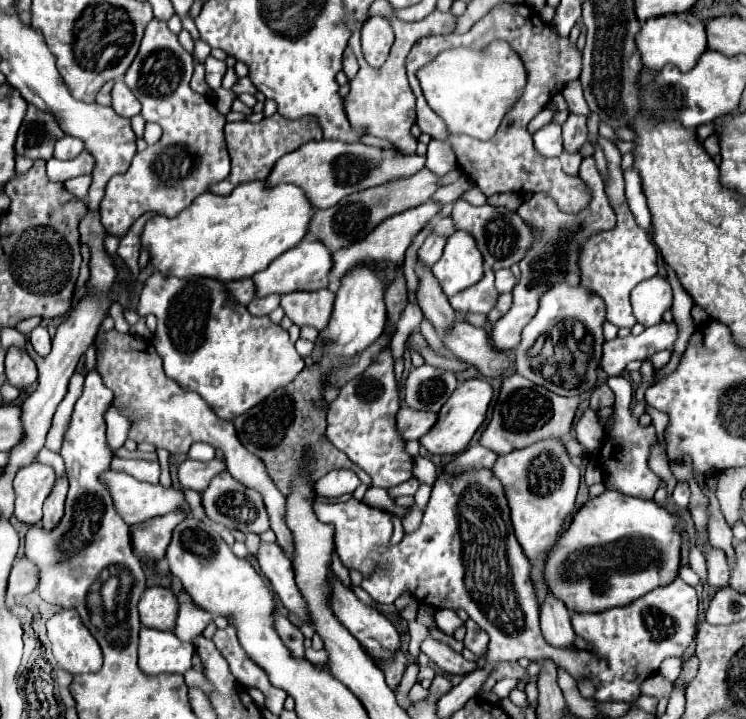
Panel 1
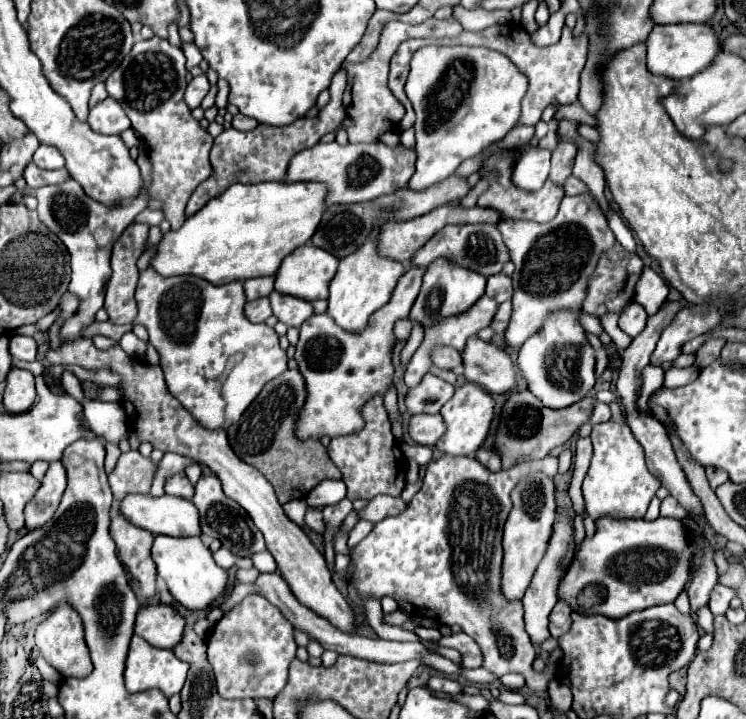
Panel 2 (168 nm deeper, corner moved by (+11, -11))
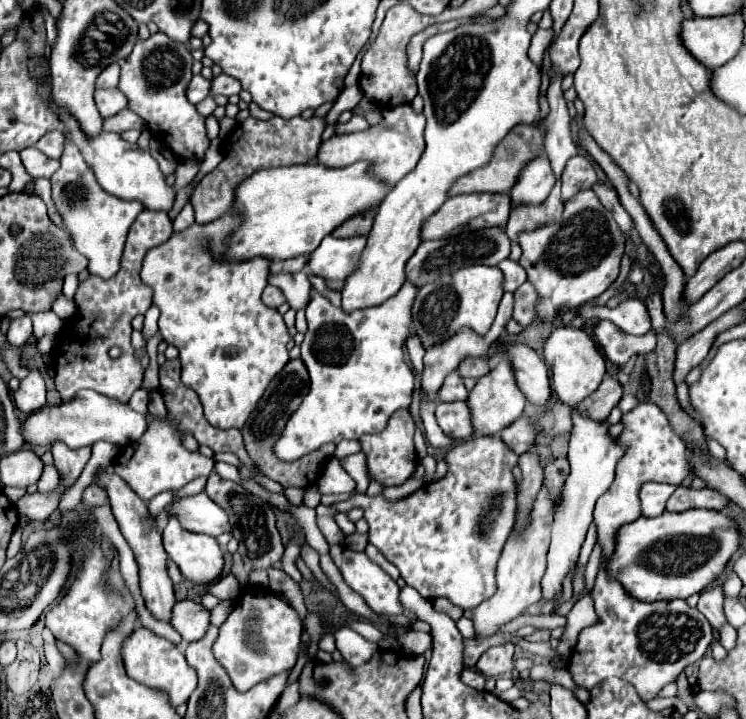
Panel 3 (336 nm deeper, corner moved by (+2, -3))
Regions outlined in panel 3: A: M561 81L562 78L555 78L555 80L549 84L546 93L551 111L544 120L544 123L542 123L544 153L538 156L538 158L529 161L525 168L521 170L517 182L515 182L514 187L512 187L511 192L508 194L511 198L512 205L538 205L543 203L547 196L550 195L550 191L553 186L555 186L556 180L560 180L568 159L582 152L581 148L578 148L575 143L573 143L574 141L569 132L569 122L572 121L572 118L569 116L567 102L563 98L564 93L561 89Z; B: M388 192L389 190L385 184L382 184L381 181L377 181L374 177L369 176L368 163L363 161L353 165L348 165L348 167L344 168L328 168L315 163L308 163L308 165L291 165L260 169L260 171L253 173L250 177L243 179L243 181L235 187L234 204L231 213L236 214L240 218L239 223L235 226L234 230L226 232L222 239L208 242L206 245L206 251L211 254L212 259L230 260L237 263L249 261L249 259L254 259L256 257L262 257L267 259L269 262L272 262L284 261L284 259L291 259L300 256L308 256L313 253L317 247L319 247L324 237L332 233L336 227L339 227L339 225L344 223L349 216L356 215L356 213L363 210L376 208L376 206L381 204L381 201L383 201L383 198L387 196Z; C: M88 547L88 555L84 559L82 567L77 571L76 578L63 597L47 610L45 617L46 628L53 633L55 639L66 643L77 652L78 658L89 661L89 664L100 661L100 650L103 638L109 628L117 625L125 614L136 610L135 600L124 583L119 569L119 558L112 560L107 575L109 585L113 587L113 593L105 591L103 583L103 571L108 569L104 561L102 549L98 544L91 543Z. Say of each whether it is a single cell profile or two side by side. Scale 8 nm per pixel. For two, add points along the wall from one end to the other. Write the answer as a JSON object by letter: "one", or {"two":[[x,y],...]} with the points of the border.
{"A":{"two":[[544,151],[550,165],[556,179]]},"B":"one","C":"one"}

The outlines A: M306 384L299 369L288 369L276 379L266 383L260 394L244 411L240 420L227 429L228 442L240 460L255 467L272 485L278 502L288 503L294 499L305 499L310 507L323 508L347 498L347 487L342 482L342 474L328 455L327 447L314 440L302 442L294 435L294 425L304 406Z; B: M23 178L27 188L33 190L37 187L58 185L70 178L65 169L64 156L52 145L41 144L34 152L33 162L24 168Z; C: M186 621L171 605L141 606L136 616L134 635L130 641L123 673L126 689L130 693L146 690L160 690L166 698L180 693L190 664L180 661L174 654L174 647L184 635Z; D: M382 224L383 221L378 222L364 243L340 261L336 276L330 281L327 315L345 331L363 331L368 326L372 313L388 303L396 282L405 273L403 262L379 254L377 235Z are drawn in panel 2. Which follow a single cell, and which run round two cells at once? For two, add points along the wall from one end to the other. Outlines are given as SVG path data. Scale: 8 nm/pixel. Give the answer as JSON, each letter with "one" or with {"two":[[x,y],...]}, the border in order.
{"A":{"two":[[340,480],[336,478],[323,478],[305,498]]},"B":{"two":[[32,162],[37,166],[47,169],[64,168]]},"C":{"two":[[135,634],[156,647],[173,650]]},"D":"one"}

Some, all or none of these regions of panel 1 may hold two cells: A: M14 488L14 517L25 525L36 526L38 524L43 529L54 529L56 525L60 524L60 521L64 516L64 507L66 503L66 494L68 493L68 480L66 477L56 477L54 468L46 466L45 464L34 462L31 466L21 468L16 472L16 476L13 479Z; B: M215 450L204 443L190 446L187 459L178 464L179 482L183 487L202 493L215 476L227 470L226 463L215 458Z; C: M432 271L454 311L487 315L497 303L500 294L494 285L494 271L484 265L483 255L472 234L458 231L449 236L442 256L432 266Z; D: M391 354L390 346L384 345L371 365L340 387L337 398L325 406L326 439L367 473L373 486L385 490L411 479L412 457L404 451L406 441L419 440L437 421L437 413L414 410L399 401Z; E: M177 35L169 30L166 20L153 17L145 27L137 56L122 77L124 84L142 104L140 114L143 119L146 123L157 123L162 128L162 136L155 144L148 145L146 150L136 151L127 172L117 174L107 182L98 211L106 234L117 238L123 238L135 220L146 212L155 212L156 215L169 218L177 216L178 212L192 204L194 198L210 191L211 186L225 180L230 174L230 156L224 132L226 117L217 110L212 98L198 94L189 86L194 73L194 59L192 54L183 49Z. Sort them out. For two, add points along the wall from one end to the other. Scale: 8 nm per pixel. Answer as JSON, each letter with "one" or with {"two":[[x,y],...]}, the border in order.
{"A":{"two":[[57,478],[49,494],[44,499],[41,507],[40,523]]},"B":{"two":[[214,458],[208,461],[187,459]]},"C":{"two":[[485,266],[482,276],[477,282],[448,297]]},"D":{"two":[[403,405],[396,411],[395,427],[405,441]]},"E":"one"}

